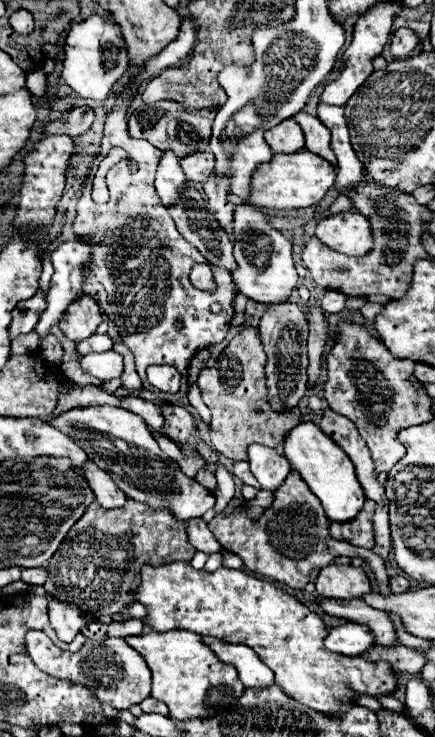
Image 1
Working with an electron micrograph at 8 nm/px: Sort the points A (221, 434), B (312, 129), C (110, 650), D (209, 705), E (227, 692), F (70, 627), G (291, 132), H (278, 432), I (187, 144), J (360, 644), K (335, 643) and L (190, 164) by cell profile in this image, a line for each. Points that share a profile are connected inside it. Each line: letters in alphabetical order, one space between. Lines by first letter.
A H
B
C
D E
F
G
I
J K
L

